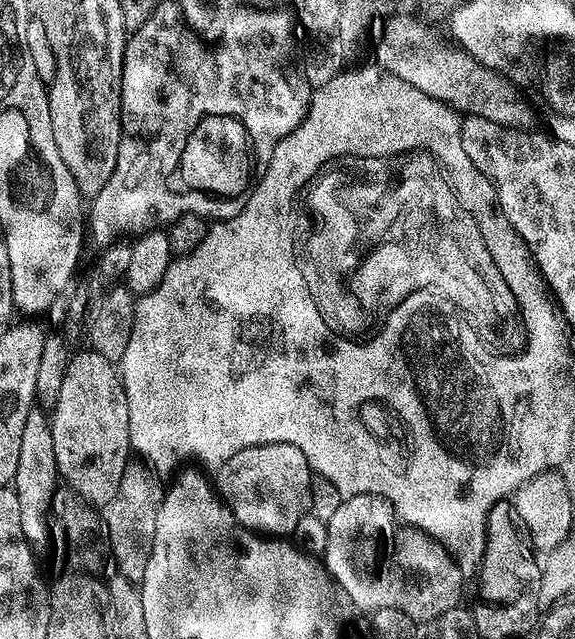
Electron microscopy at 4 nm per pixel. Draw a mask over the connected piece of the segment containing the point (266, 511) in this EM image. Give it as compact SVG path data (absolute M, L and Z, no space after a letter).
M262 443L233 453L214 472L213 486L243 527L268 537L287 537L297 529L297 521L312 510L312 478L305 453L297 445Z

